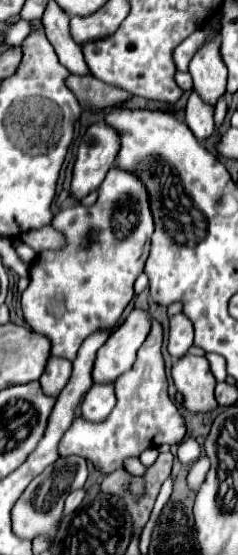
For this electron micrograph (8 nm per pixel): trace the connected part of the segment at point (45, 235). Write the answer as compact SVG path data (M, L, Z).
M45 227L39 231L29 231L25 233L25 237L21 237L23 243L27 243L31 249L35 249L35 253L43 253L43 251L59 251L65 247L65 235L59 233L53 227Z

